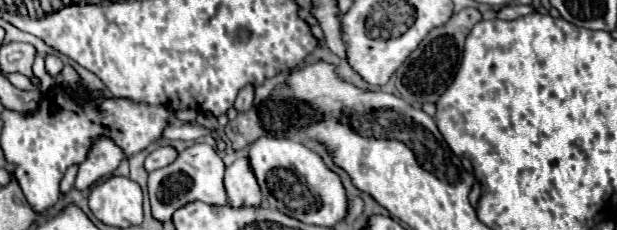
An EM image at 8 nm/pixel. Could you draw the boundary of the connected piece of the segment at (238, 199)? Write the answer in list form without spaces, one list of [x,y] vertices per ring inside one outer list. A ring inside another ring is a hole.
[[[240,156],[232,166],[226,168],[224,186],[228,194],[228,204],[232,208],[240,206],[260,206],[260,188],[254,178],[252,168],[248,166],[248,158]]]

